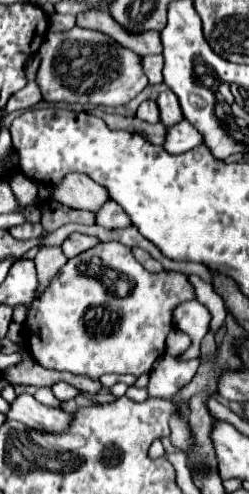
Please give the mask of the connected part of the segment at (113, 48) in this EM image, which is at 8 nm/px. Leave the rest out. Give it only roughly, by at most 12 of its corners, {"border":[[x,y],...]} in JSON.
{"border":[[100,31],[46,33],[44,101],[116,107],[148,85]]}

